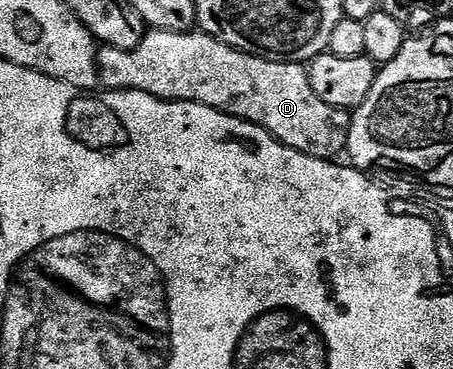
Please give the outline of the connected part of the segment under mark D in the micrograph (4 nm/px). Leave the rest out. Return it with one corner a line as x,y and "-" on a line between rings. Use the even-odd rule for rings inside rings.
147,29
144,40
131,50
103,45
98,50
98,81
107,90
139,90
169,102
195,102
216,108
228,116
236,116
264,128
276,141
313,158
337,159
338,153
346,150
350,139
351,111
324,104
324,100
316,96
303,63
273,62
252,56
216,40
211,34

